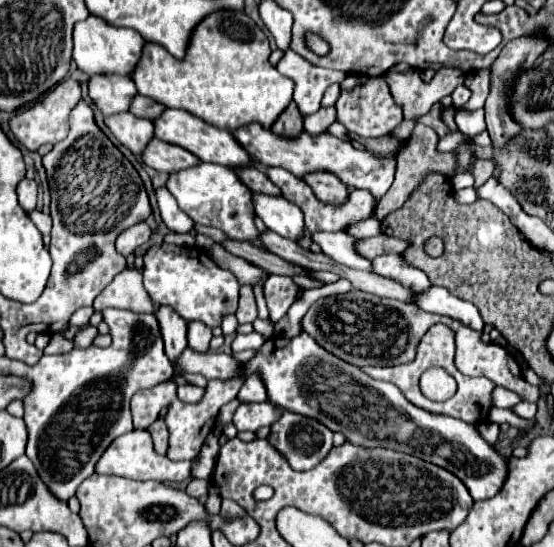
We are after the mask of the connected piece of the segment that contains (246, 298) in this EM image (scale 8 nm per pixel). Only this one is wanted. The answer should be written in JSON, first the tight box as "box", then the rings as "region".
{"box":[236,285,258,325],"region":[[[242,285],[240,287],[240,311],[236,311],[236,319],[242,325],[242,323],[252,323],[256,317],[258,317],[258,307],[256,307],[252,287]]]}

